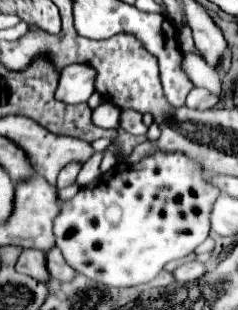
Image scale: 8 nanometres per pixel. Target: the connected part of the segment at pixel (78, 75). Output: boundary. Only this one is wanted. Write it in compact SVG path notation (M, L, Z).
M68 65L56 89L56 99L66 103L84 103L94 93L94 69L90 65Z

